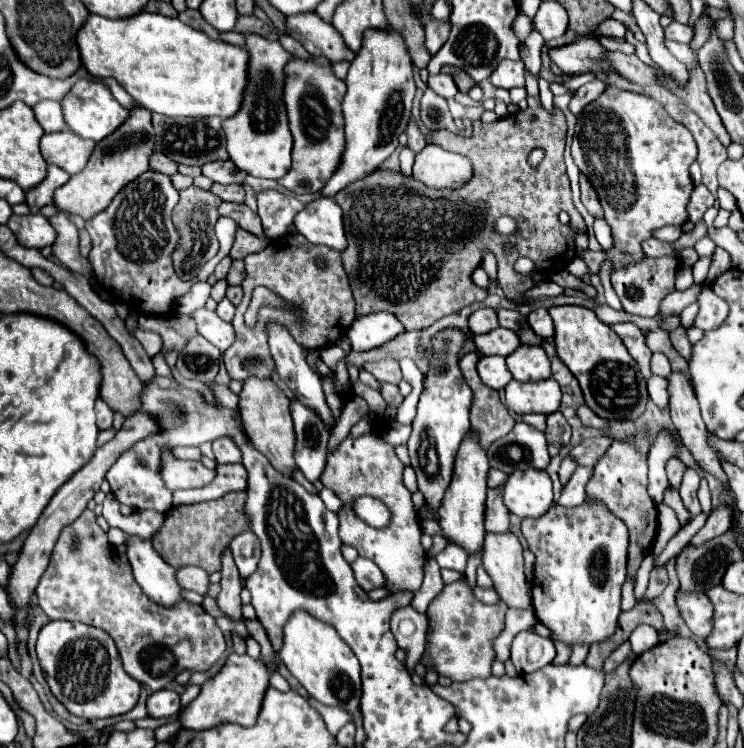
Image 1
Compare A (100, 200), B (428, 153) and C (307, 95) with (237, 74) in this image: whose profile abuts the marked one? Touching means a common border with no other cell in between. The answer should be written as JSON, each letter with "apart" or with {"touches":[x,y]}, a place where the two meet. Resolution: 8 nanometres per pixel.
{"A":{"touches":[145,108]},"B":"apart","C":"apart"}

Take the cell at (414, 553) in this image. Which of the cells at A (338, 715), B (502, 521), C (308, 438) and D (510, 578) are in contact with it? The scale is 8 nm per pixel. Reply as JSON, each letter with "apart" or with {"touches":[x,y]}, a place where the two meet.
{"A":"apart","B":"apart","C":{"touches":[325,466]},"D":"apart"}

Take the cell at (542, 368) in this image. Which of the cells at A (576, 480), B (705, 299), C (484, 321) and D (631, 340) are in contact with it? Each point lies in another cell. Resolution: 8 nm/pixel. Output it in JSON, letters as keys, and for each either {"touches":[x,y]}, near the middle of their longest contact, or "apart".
{"A":"apart","B":"apart","C":"apart","D":"apart"}

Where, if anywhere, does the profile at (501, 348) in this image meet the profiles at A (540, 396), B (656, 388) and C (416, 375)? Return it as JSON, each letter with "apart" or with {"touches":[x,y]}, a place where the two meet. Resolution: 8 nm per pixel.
{"A":"apart","B":"apart","C":"apart"}

